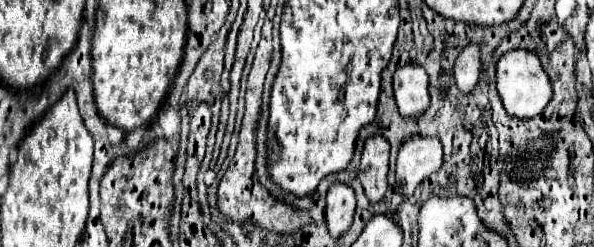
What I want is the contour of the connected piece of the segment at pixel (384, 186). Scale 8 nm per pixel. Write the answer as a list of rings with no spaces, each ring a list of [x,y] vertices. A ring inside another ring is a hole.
[[[378,135],[378,137],[370,137],[366,141],[364,151],[362,151],[358,179],[372,205],[382,201],[382,197],[388,191],[388,183],[386,183],[388,157],[390,157],[390,145],[384,137]]]

